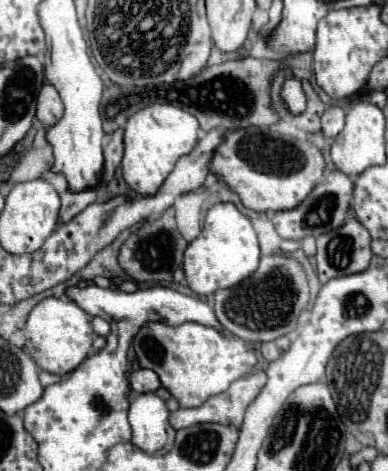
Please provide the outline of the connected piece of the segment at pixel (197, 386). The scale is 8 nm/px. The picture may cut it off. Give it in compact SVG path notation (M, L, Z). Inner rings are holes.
M150 321L132 339L136 359L142 369L152 369L162 387L182 407L200 407L208 397L230 387L232 381L244 377L256 365L256 355L246 349L246 343L232 333L220 333L200 323L182 323L170 327L162 321Z

